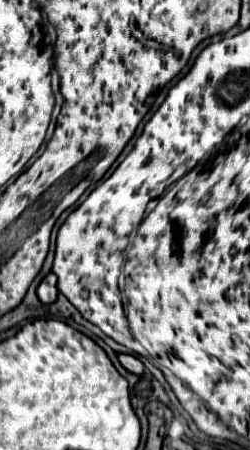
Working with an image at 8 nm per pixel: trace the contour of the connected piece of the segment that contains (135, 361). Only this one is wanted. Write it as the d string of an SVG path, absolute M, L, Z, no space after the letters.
M118 355L118 361L126 371L130 371L134 375L142 375L142 371L144 371L142 361L138 357L134 357L134 355Z

